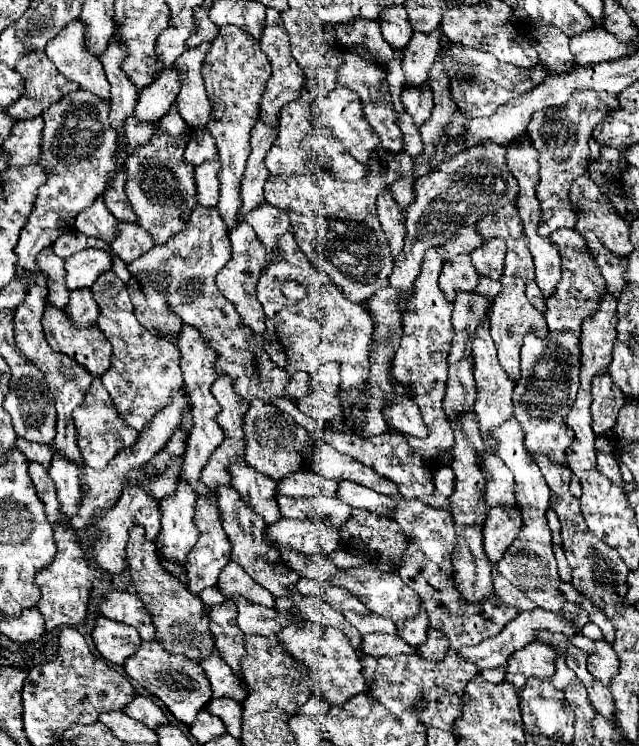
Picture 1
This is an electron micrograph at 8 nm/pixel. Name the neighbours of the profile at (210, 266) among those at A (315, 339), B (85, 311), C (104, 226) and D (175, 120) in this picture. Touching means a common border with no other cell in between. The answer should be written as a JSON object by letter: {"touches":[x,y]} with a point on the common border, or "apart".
{"A":{"touches":[270,358]},"B":"apart","C":"apart","D":"apart"}

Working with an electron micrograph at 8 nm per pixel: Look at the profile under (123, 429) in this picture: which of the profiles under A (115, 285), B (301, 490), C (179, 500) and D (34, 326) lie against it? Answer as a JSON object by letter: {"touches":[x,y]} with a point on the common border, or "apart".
{"A":{"touches":[116,407]},"B":"apart","C":"apart","D":{"touches":[74,424]}}

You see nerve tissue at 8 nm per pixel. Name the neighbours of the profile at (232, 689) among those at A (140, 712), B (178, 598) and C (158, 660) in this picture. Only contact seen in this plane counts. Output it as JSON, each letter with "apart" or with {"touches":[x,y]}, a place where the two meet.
{"A":"apart","B":{"touches":[207,655]},"C":{"touches":[208,679]}}

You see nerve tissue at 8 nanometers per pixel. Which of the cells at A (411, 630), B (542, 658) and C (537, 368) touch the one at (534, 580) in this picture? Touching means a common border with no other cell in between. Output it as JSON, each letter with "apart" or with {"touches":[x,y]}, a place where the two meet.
{"A":"apart","B":"apart","C":{"touches":[523,437]}}

